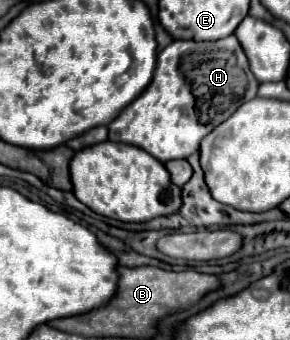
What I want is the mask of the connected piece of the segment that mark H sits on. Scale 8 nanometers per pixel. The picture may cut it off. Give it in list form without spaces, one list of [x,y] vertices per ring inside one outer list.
[[[229,35],[219,41],[171,41],[157,57],[157,69],[153,81],[131,105],[127,105],[121,115],[109,123],[109,141],[121,141],[145,149],[159,161],[187,159],[199,149],[199,143],[209,135],[217,125],[229,119],[243,103],[251,101],[257,95],[257,79],[253,77],[247,57],[241,43],[235,35]]]

